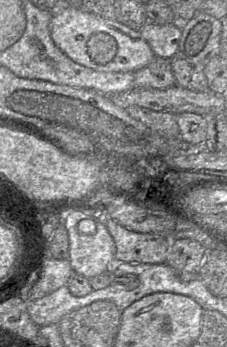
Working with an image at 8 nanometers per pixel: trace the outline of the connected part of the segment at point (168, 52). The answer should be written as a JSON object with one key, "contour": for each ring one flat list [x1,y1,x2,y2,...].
{"contour":[[178,21,169,24,153,24,147,22,141,28,140,32,156,57,172,59,178,49,182,23]]}

